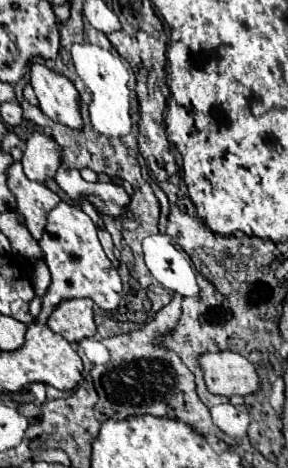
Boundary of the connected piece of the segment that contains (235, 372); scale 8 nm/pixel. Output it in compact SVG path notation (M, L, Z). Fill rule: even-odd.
M204 353L198 361L204 369L204 381L210 393L224 397L246 397L258 391L258 373L240 353Z

